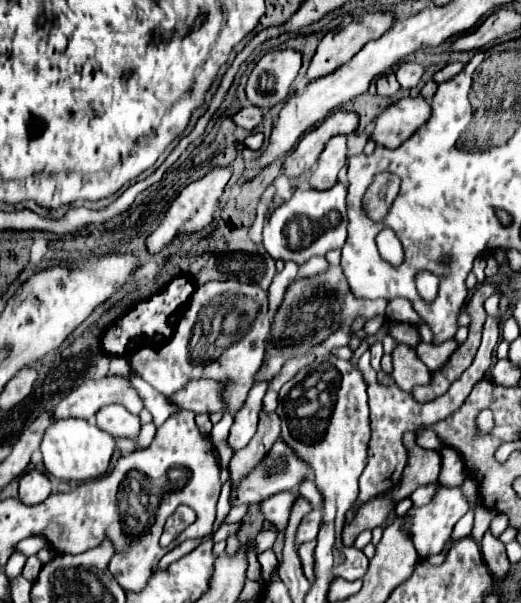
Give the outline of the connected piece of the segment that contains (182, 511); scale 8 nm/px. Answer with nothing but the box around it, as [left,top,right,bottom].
[160,505,196,545]

